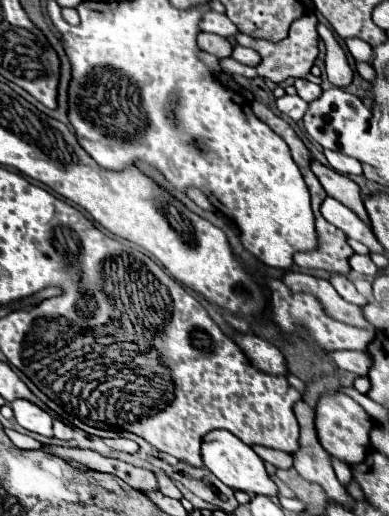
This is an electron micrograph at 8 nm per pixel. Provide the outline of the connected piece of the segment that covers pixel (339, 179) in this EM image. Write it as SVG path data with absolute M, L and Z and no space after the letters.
M313 161L311 169L317 175L317 179L321 181L321 185L325 187L329 197L333 197L333 199L341 201L343 205L347 205L361 221L365 221L365 225L369 225L369 217L367 217L367 211L363 207L363 199L361 199L357 183L353 183L347 175L337 173L331 167L321 165L319 161Z

